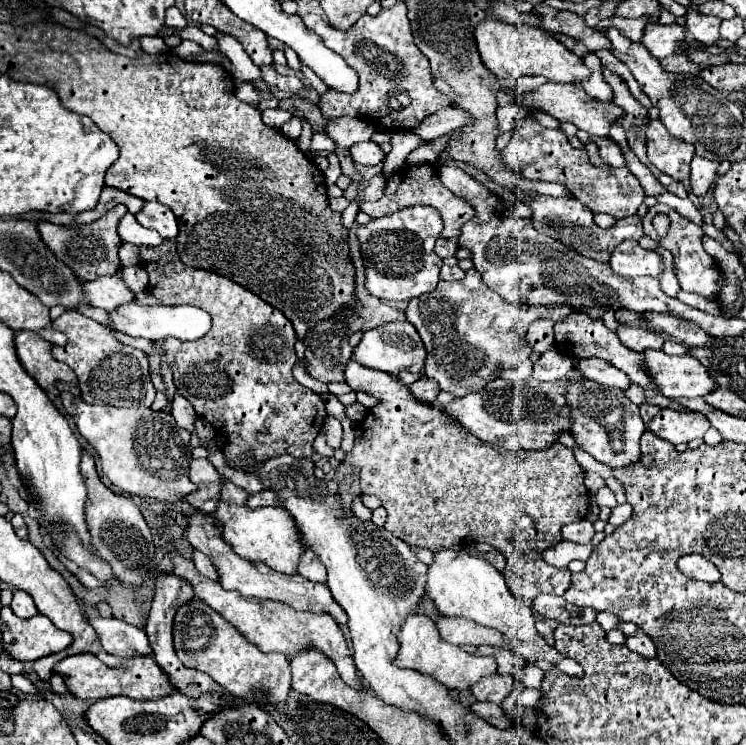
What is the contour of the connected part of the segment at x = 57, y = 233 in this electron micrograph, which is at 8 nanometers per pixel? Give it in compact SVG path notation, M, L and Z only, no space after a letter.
M117 205L111 211L107 211L101 219L97 219L89 225L67 225L65 227L65 225L41 221L41 223L37 223L37 229L41 233L41 239L47 243L47 247L51 247L51 251L59 259L63 259L81 281L93 281L93 279L99 279L103 275L113 275L121 267L117 251L123 245L123 241L117 233L117 225L125 213L127 213L127 207Z

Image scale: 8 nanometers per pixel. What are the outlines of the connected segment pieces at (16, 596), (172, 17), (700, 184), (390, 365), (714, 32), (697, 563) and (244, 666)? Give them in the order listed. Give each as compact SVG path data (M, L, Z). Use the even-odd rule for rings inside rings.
M15 589L15 591L13 591L11 609L13 609L15 615L21 617L21 619L29 619L29 617L33 617L33 615L37 613L37 607L35 607L35 603L31 601L31 595L25 593L25 591L21 591L21 589Z
M169 7L165 13L165 25L169 27L179 27L183 29L187 25L187 19L181 15L181 11L177 7Z
M695 155L691 161L691 193L705 195L715 183L717 169L719 169L719 161L709 161Z
M395 321L395 323L387 323L387 325L365 331L361 343L355 347L353 357L361 365L367 365L371 369L379 369L385 373L399 373L399 371L423 373L427 353L415 327L409 321Z
M687 9L687 29L689 33L695 37L695 41L703 43L703 45L715 45L719 41L719 25L721 25L721 19L715 19L715 17L707 17L707 15L701 15L697 13L695 9Z
M683 555L679 559L679 571L691 579L699 579L699 581L721 581L721 573L719 569L715 569L715 565L711 565L709 561L705 561L701 555Z
M193 597L187 605L181 605L173 621L173 643L177 657L183 665L203 671L213 677L225 691L239 699L253 701L253 689L263 689L269 695L269 703L279 703L287 699L291 689L289 659L281 653L263 653L243 635L237 633L215 609L205 601Z

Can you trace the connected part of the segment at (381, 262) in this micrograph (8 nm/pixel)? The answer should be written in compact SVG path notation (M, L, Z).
M425 205L403 209L359 225L357 239L361 243L367 291L383 301L409 301L423 293L431 293L437 287L443 265L433 251L441 229L443 221L439 213Z

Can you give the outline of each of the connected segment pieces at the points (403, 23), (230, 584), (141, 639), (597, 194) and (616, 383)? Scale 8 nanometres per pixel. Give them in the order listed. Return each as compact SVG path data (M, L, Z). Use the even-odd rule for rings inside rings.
M397 1L391 9L383 9L379 15L363 15L351 29L339 31L323 21L315 13L303 15L303 23L315 31L323 43L341 55L345 63L357 71L359 87L355 93L339 93L335 89L327 89L321 93L319 109L323 117L335 119L341 115L367 119L375 125L375 129L385 131L411 131L417 127L425 117L433 115L443 107L455 105L455 101L437 91L433 85L429 59L419 51L413 43L407 7L403 1Z
M195 513L189 517L189 529L185 533L185 537L189 539L189 543L203 551L205 555L209 555L209 559L215 563L221 579L219 583L225 589L235 589L241 595L253 595L257 599L273 599L273 601L283 601L293 605L299 611L311 611L311 613L329 613L339 625L347 623L347 615L343 613L343 607L337 605L337 601L333 599L329 587L325 583L313 583L307 581L299 575L285 575L285 573L277 573L273 569L267 569L265 565L255 565L251 561L241 559L219 535L219 527L213 525L213 517L211 515L203 515L203 513Z
M93 615L89 617L89 623L95 627L107 653L123 659L133 655L151 655L151 645L143 629L119 619L103 619Z
M521 119L513 131L513 137L507 145L507 149L501 153L503 155L503 163L527 177L527 179L537 179L537 181L553 181L553 183L561 183L567 187L567 191L579 199L583 205L587 205L593 213L607 213L615 219L621 217L629 217L635 215L641 201L643 201L643 189L639 185L639 181L635 179L635 175L627 169L597 169L589 163L587 151L579 151L575 147L571 147L569 139L565 137L565 133L561 129L547 129L537 121L531 119Z
M587 357L587 359L573 359L575 369L579 369L585 377L603 383L607 387L619 387L619 389L627 389L629 387L629 377L615 369L613 365L609 365L607 361L599 359L599 357Z

